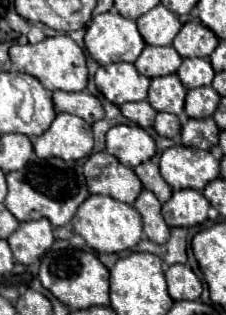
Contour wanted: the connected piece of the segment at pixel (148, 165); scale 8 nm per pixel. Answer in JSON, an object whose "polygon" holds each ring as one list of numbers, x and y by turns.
{"polygon":[[144,161,144,163,140,163,138,167,134,167,134,171,136,171,136,175,140,177,144,189,152,191,152,193,158,197,158,201,164,203,164,201,168,201,168,199,172,197,172,189,170,189,168,183,162,179,160,169,158,169,156,163]]}

